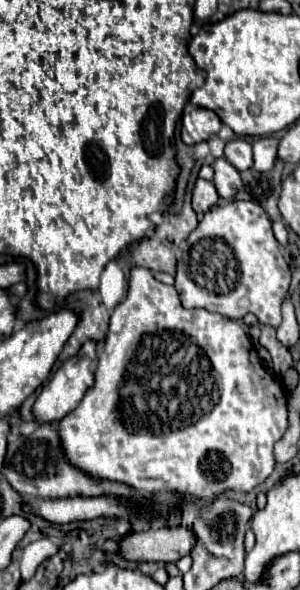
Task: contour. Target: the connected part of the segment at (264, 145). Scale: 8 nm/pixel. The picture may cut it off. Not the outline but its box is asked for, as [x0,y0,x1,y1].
[254,138,278,172]

